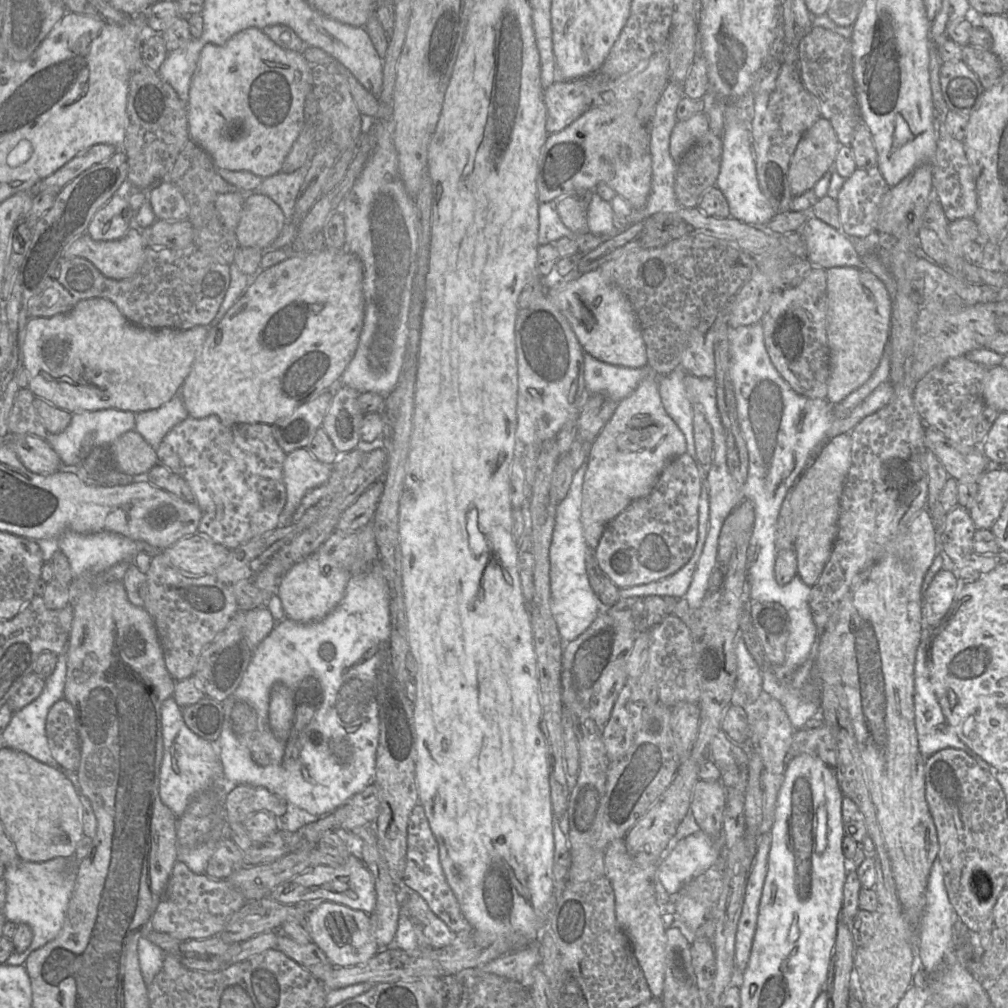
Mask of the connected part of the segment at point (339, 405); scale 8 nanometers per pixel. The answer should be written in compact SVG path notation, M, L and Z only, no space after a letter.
M341 386L334 393L322 424L340 456L355 450L360 444L364 418L358 406L360 394L353 388Z

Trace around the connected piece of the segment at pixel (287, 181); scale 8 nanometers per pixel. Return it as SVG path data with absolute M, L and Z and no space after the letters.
M299 168L292 173L278 172L272 176L262 178L262 182L257 188L249 193L244 192L244 195L246 196L248 194L256 193L268 196L280 207L286 221L292 220L297 194L300 190L301 185L303 184L304 178L305 168Z

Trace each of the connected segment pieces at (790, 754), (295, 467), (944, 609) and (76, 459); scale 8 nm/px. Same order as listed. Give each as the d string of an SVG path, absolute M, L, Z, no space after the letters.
M826 723L818 728L800 728L793 734L792 744L785 756L787 765L796 756L807 753L835 769L838 749L836 739Z
M299 448L286 455L283 479L289 514L283 523L279 523L278 527L285 527L293 522L293 515L304 495L328 481L332 466L318 461L307 448Z
M945 567L933 577L922 595L924 628L937 626L949 611L959 590L959 578L951 567Z
M104 409L71 413L68 427L58 434L48 432L45 440L51 445L62 461L62 466L76 470L81 461L96 446L109 446L117 438L128 431L135 430L136 414L130 411Z

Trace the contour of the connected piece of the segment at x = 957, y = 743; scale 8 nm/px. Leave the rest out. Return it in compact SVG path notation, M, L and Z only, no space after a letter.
M923 630L914 663L914 719L921 754L927 758L944 748L960 749L971 756L984 771L989 771L992 776L995 777L998 770L988 764L981 756L976 754L970 747L961 741L943 714L929 678L929 671L926 663L926 645L927 633Z

